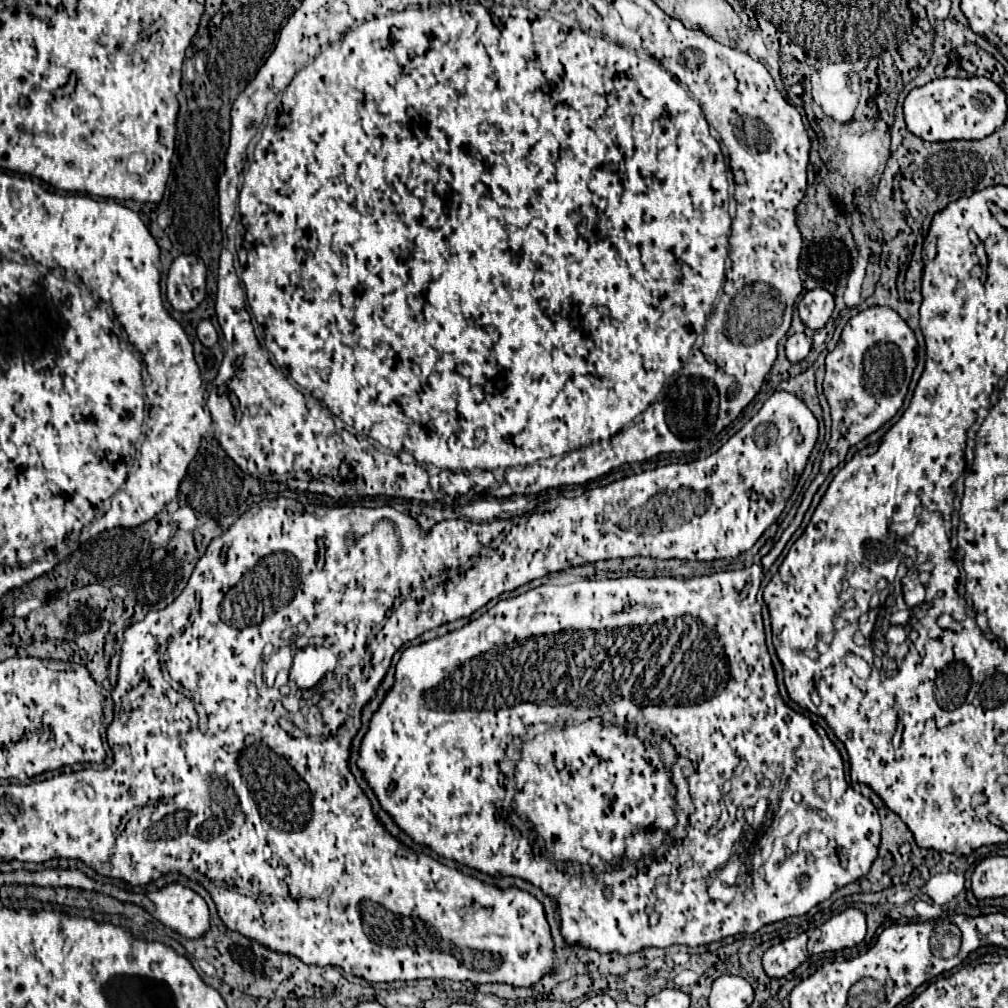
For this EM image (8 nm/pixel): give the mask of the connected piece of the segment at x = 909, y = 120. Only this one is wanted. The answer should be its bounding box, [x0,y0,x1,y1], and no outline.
[905,77,1007,141]

